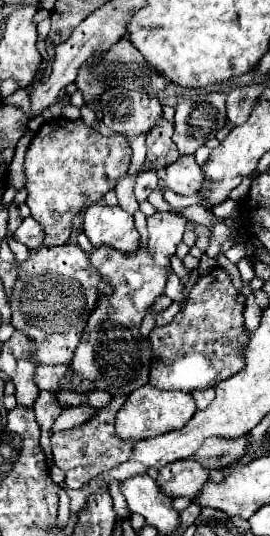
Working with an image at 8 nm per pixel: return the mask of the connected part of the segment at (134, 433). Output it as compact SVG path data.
M143 385L143 387L135 389L127 397L125 405L119 409L119 413L115 417L115 431L121 439L141 441L141 439L157 437L157 435L185 427L185 423L193 417L195 411L197 411L197 407L195 407L195 399L191 393L165 391L165 389L157 389L151 385Z

